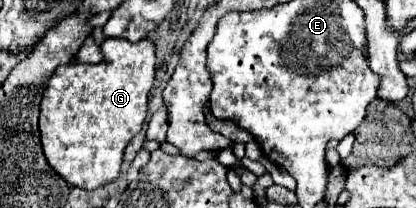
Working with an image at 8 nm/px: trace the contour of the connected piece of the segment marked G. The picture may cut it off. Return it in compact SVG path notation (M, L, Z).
M107 38L101 44L101 52L103 60L97 64L69 62L65 66L59 66L47 80L41 100L39 132L45 158L57 174L61 174L69 184L83 190L95 190L119 176L123 150L145 122L149 90L155 78L155 44L147 38L139 42Z

